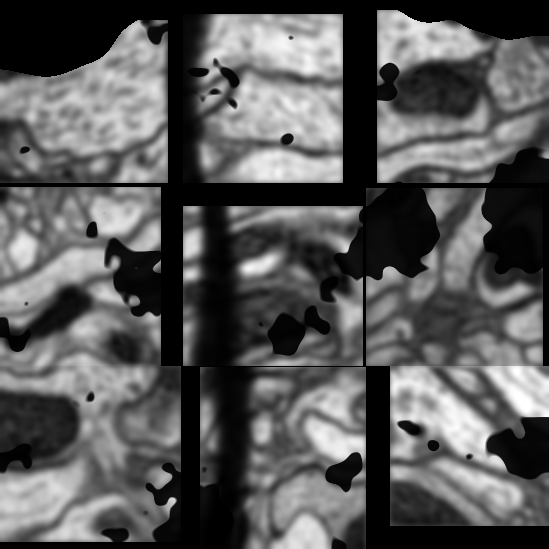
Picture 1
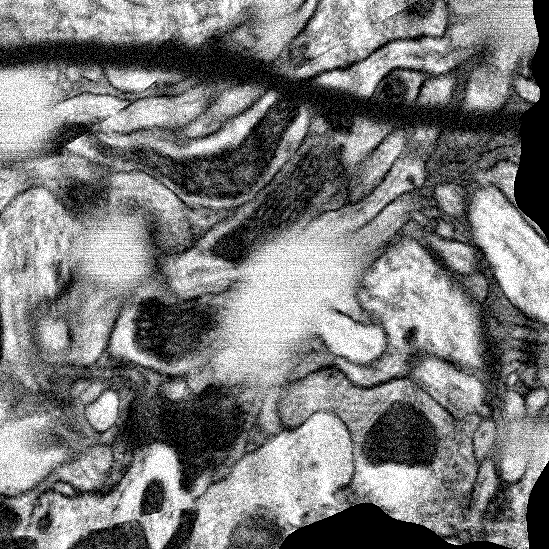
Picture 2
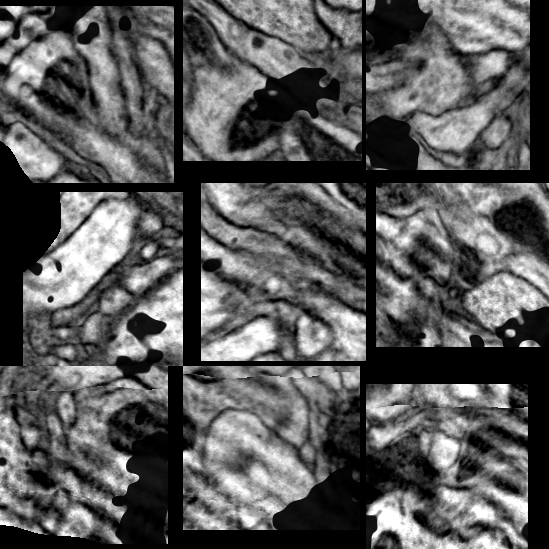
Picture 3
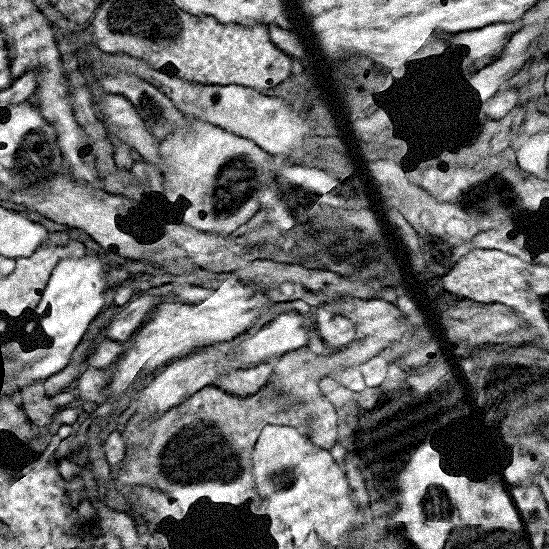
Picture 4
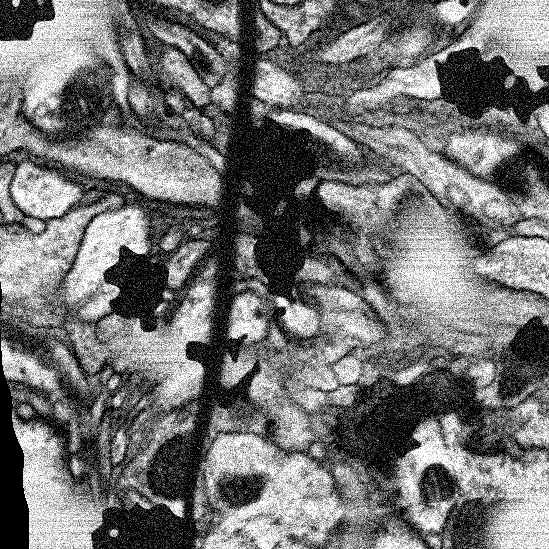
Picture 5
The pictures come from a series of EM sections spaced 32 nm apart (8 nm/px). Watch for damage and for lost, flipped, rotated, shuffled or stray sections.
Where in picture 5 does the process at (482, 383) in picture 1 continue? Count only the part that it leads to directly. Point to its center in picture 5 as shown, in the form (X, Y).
(175, 275)

